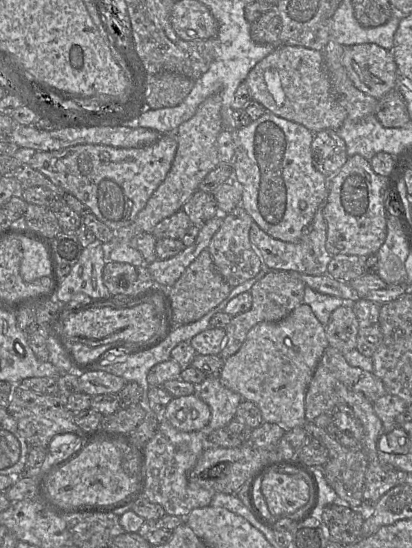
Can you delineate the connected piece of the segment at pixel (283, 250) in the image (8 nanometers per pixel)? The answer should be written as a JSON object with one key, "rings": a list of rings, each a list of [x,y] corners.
{"rings":[[[325,201],[319,206],[307,231],[297,242],[283,242],[265,233],[256,223],[252,223],[249,238],[259,253],[263,267],[268,270],[296,271],[298,273],[319,276],[327,273],[327,266],[333,256],[326,250],[326,222],[323,216]]]}

